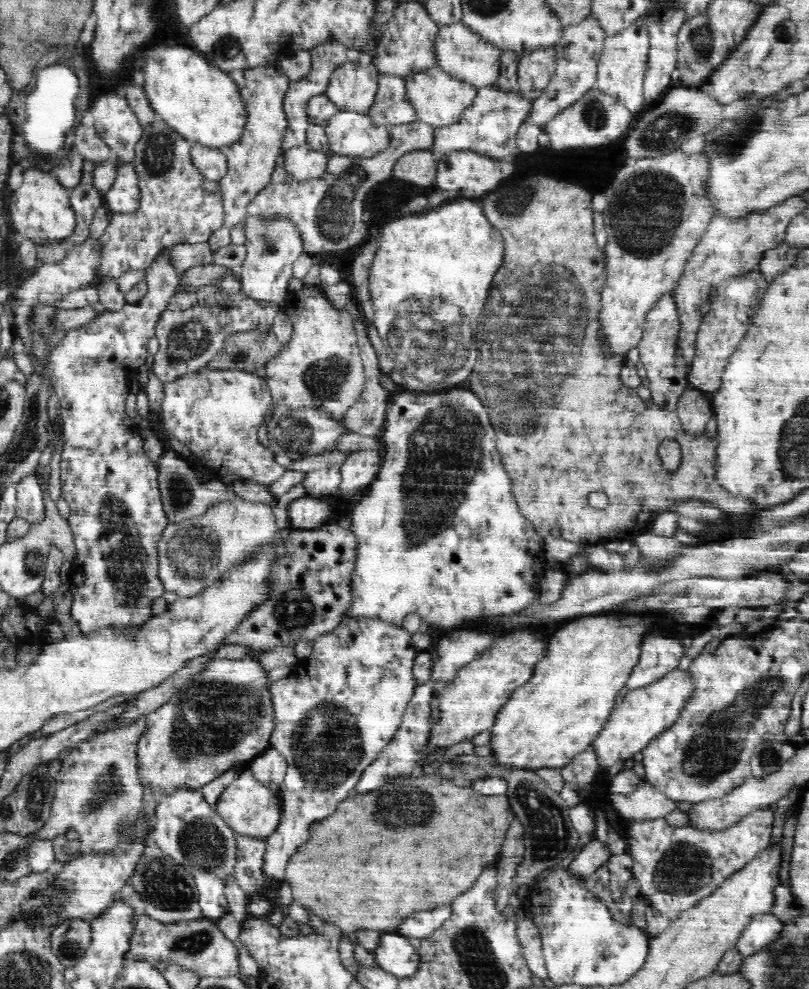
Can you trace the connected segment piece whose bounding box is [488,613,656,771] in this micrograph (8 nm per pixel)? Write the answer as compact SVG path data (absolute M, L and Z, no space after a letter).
M601 613L581 617L554 632L546 660L528 684L512 692L489 730L492 763L530 771L555 769L589 750L612 711L618 690L627 685L639 656L640 636L651 629L650 624L656 626L653 620Z

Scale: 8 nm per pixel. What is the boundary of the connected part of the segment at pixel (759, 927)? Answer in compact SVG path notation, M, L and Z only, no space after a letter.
M774 915L758 917L747 931L738 939L737 949L746 957L767 952L774 943L783 938L783 932L787 930L786 924L782 923Z

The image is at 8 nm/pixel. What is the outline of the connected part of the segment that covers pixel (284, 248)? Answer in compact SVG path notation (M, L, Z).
M247 215L242 221L242 229L248 237L245 246L248 254L241 266L241 290L246 297L260 304L274 304L279 309L285 307L288 282L293 276L295 260L303 253L303 243L300 234L292 223L278 221L270 228Z

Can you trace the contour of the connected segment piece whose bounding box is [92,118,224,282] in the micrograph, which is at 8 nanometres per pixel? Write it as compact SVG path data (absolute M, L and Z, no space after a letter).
M157 118L151 125L146 125L142 128L142 136L136 143L134 153L132 156L132 164L134 166L138 187L139 196L137 198L137 208L132 211L110 211L108 218L108 227L105 229L104 235L96 240L97 244L92 251L92 258L96 259L96 264L93 265L93 274L98 280L110 279L112 282L117 282L122 278L122 274L130 272L130 270L146 270L153 265L158 256L166 249L176 246L178 244L208 244L210 237L216 230L220 230L224 226L224 204L221 189L218 182L207 181L204 179L198 170L193 166L190 156L190 143L184 140L180 134L173 131L164 120Z

